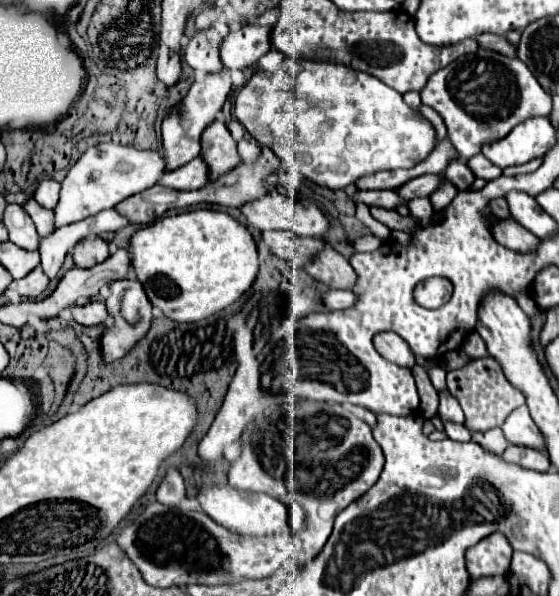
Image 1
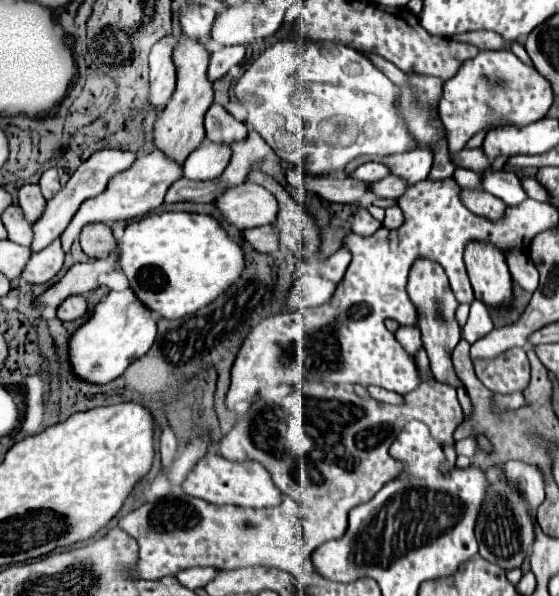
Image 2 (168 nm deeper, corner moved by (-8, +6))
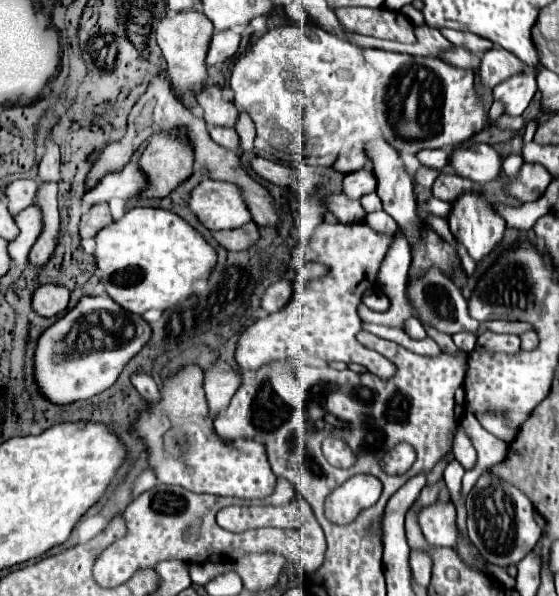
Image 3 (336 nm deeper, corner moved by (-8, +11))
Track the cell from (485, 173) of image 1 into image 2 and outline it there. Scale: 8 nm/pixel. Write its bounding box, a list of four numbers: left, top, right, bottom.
[449,149,489,173]

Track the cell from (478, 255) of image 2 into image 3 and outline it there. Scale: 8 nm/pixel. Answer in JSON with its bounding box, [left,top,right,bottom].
[447,194,505,264]

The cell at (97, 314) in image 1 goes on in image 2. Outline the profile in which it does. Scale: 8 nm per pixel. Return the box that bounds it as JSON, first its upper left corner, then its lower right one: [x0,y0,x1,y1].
[57,295,87,321]

